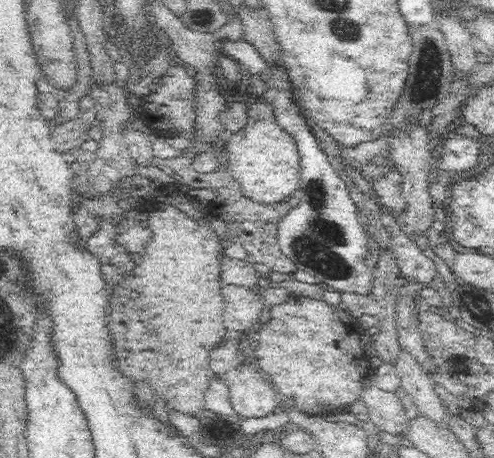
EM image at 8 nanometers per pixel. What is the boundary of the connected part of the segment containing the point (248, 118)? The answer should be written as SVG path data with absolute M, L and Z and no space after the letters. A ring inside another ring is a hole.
M271 104L245 105L245 127L226 137L222 148L227 153L231 173L238 179L247 197L259 202L281 201L299 192L301 160L292 131L279 122Z

